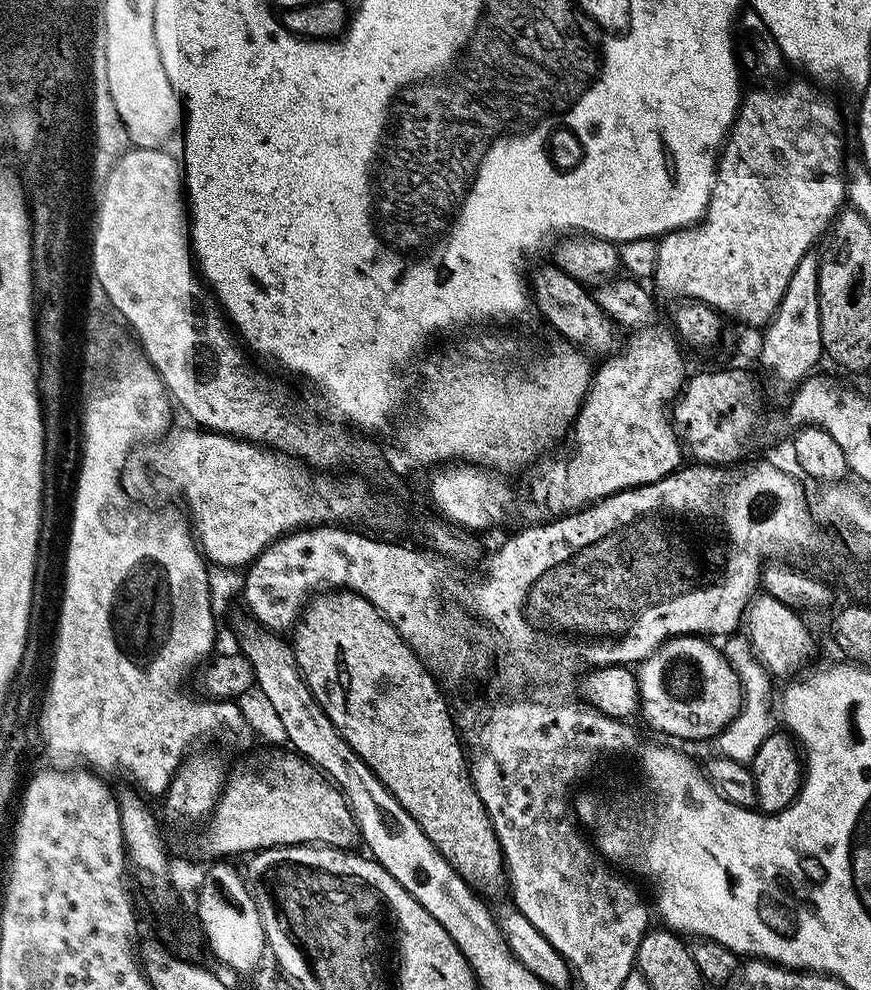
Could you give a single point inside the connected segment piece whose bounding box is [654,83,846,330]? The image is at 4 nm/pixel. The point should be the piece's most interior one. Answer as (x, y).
(780, 182)

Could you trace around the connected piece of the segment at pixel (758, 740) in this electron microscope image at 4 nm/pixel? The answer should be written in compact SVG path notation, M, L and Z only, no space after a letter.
M734 634L727 637L723 641L722 651L731 662L731 666L740 680L744 701L741 704L739 714L723 729L717 737L716 743L721 750L719 753L725 759L738 761L740 764L750 764L758 752L758 748L776 726L774 725L774 722L776 723L774 692L772 696L772 682L774 680L770 672L758 660L745 635Z

